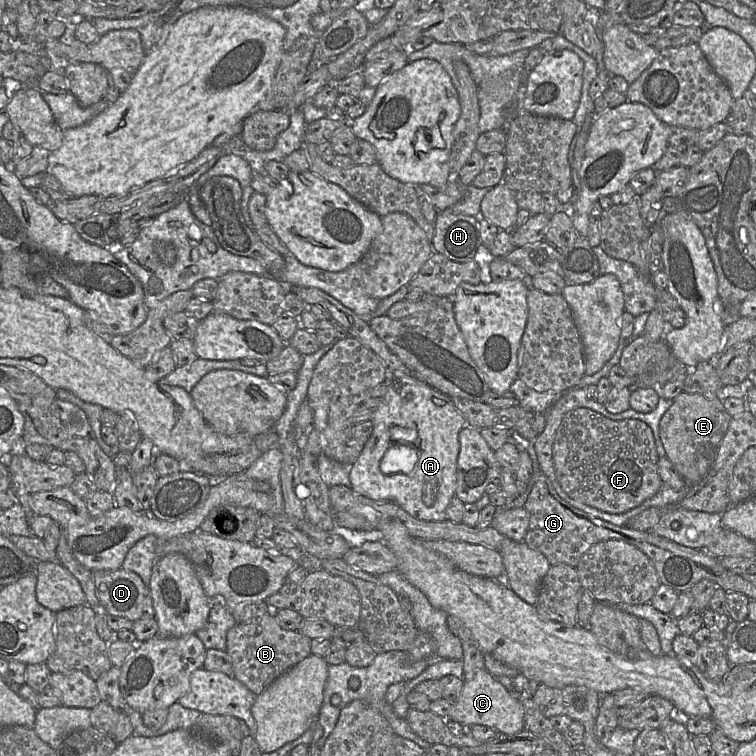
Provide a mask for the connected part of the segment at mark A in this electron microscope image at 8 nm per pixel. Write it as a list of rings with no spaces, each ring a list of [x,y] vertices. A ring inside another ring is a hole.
[[[391,374],[391,379],[387,383],[387,393],[384,401],[374,410],[374,415],[372,418],[373,423],[373,432],[370,439],[364,445],[364,448],[352,465],[350,471],[350,488],[367,498],[370,498],[375,501],[381,502],[393,502],[399,505],[412,517],[423,520],[423,521],[444,521],[447,519],[447,508],[454,496],[456,496],[456,487],[457,487],[457,460],[460,451],[459,443],[459,433],[463,427],[467,425],[465,417],[460,413],[460,411],[453,404],[451,399],[445,394],[437,391],[427,383],[418,379],[414,375],[393,375]],[[393,426],[401,426],[406,428],[415,428],[419,434],[419,444],[415,447],[408,444],[393,444],[390,438],[390,430]]]

